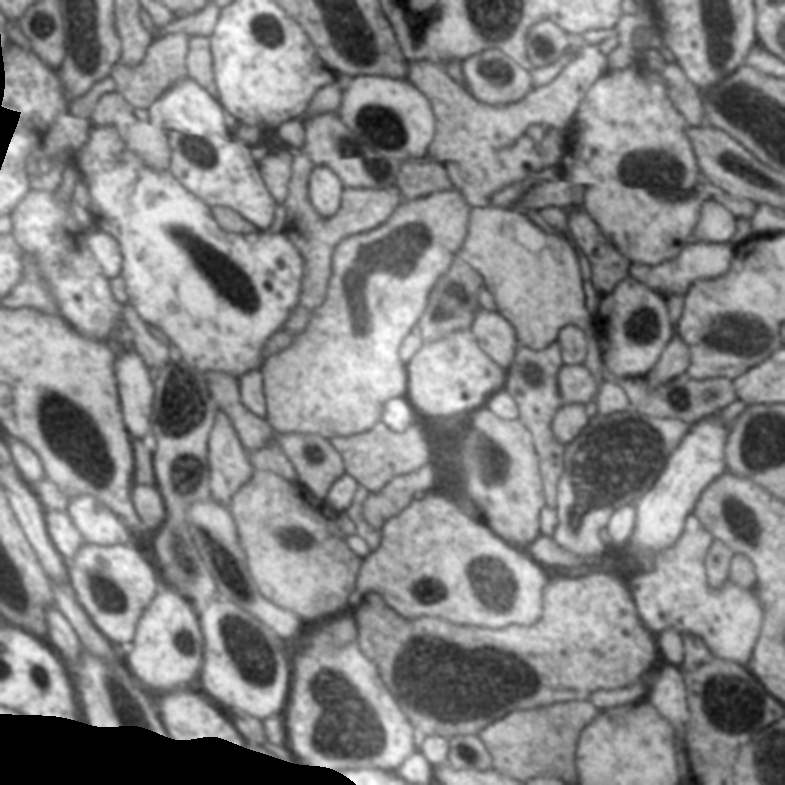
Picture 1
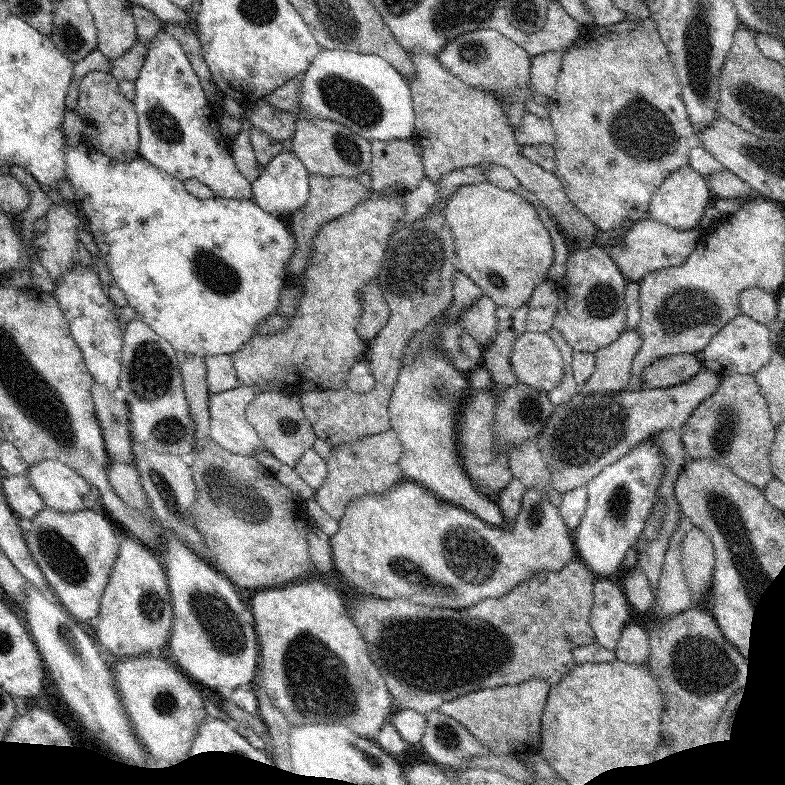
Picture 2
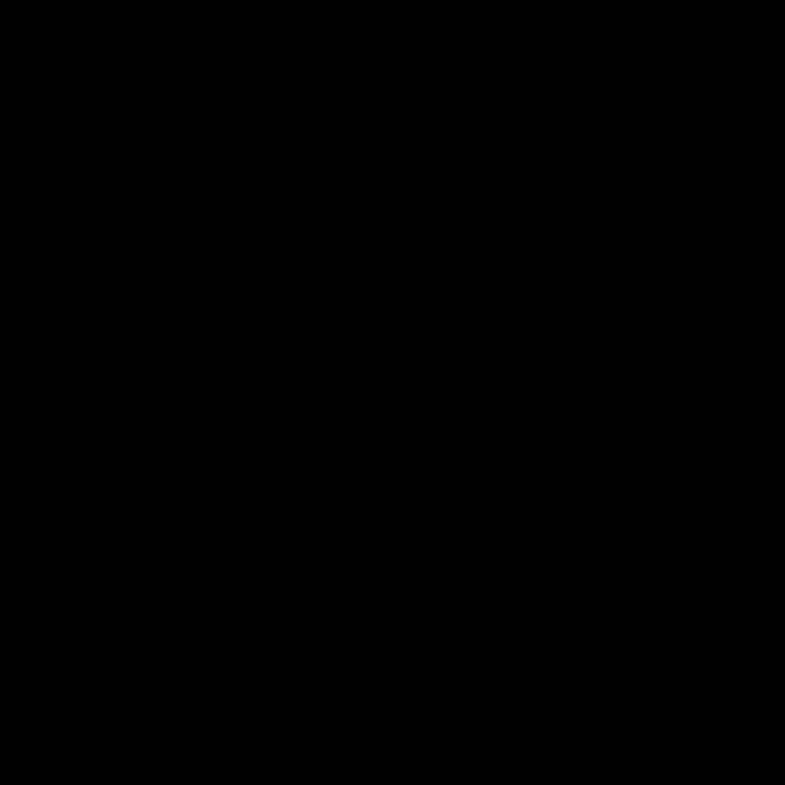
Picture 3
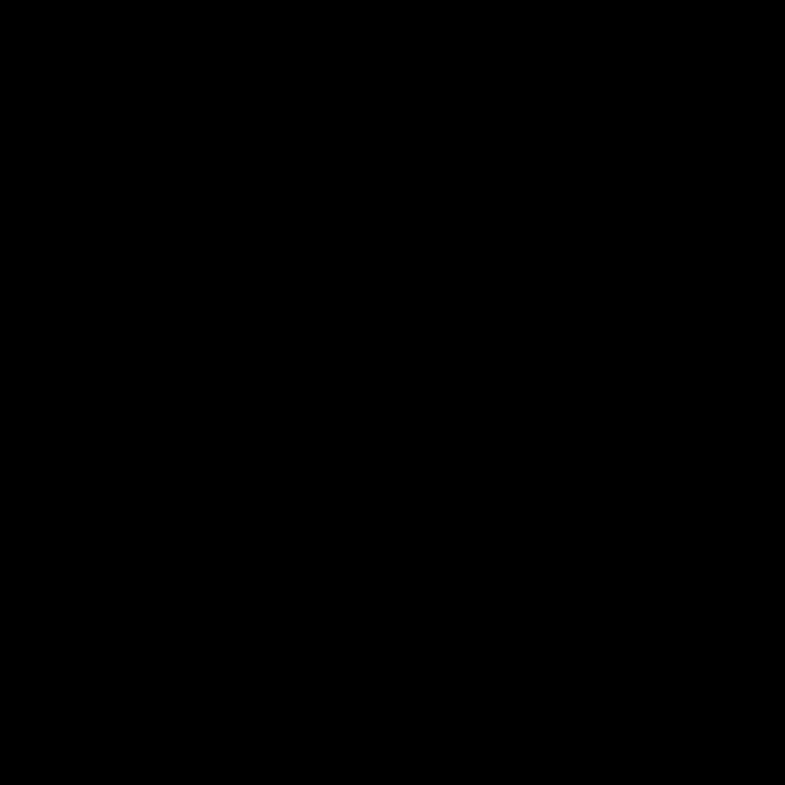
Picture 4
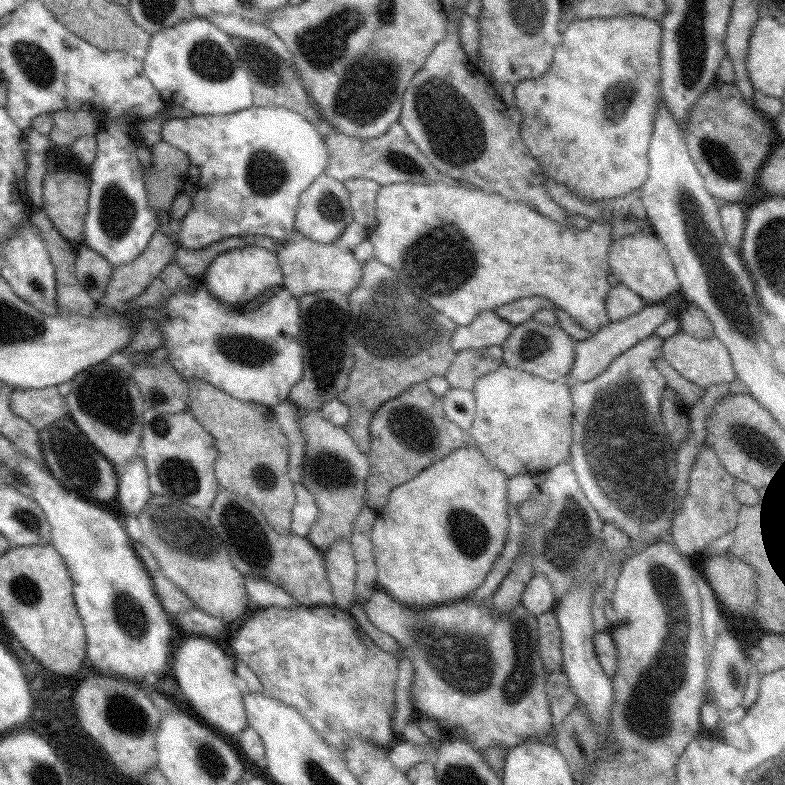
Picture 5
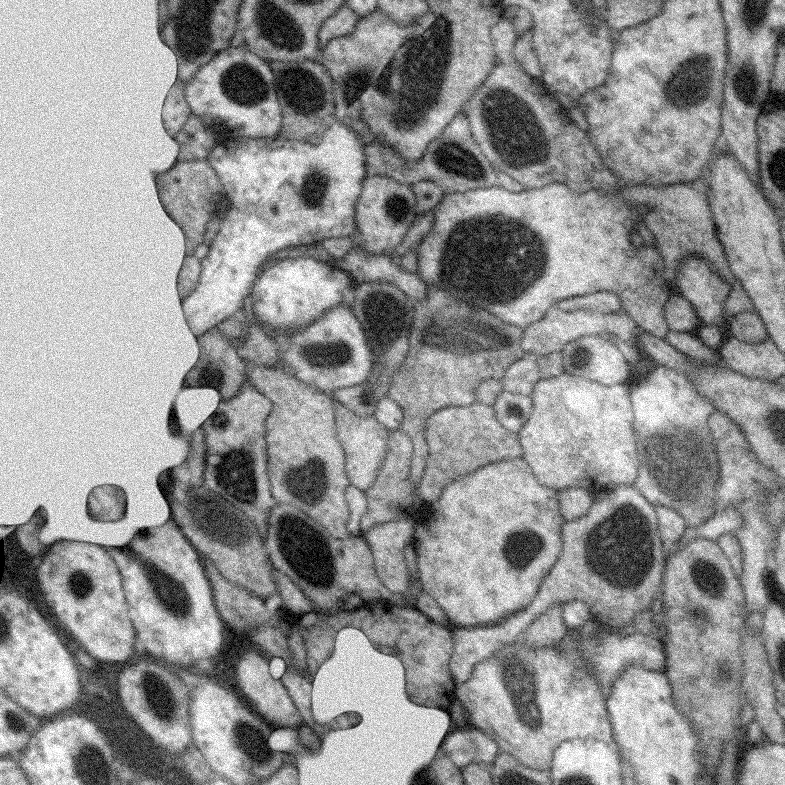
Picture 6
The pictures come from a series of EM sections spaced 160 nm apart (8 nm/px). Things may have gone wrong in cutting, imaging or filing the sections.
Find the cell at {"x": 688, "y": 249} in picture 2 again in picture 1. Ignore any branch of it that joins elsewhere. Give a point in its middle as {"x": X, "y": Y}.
{"x": 699, "y": 262}

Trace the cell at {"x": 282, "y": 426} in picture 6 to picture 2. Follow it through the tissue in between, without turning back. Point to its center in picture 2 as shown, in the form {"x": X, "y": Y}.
{"x": 277, "y": 418}

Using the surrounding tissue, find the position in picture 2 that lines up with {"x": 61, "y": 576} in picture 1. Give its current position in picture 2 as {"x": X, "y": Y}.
{"x": 31, "y": 553}

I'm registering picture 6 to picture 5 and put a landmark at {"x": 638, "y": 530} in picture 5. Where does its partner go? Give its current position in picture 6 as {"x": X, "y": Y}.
{"x": 694, "y": 534}

